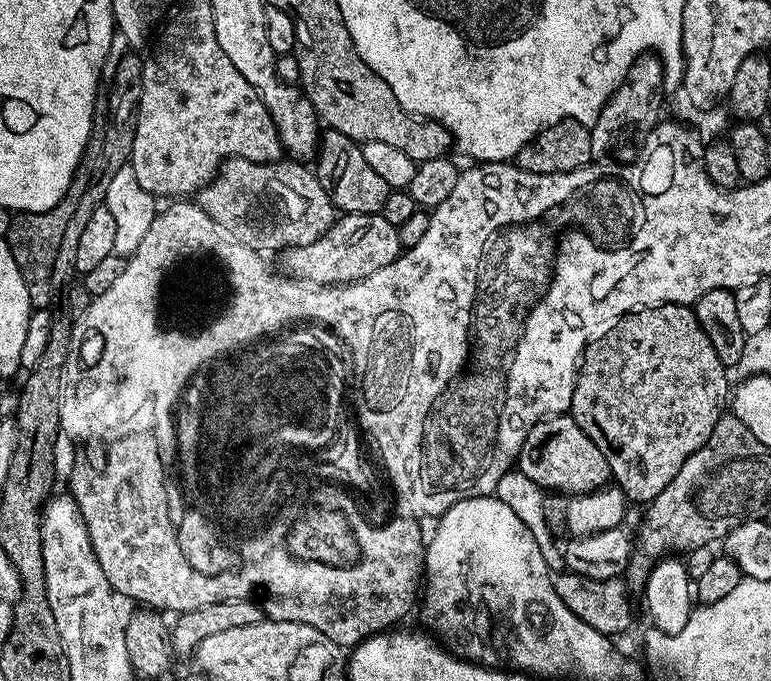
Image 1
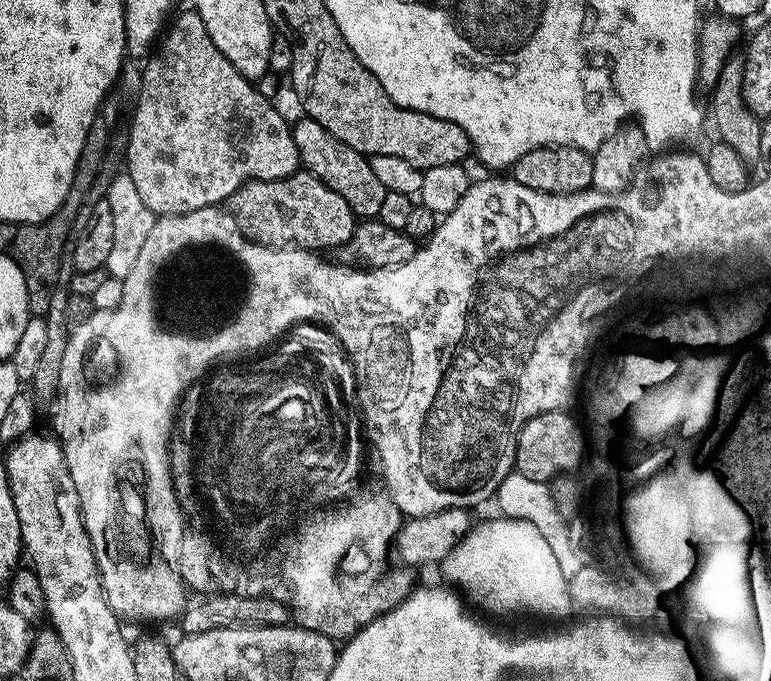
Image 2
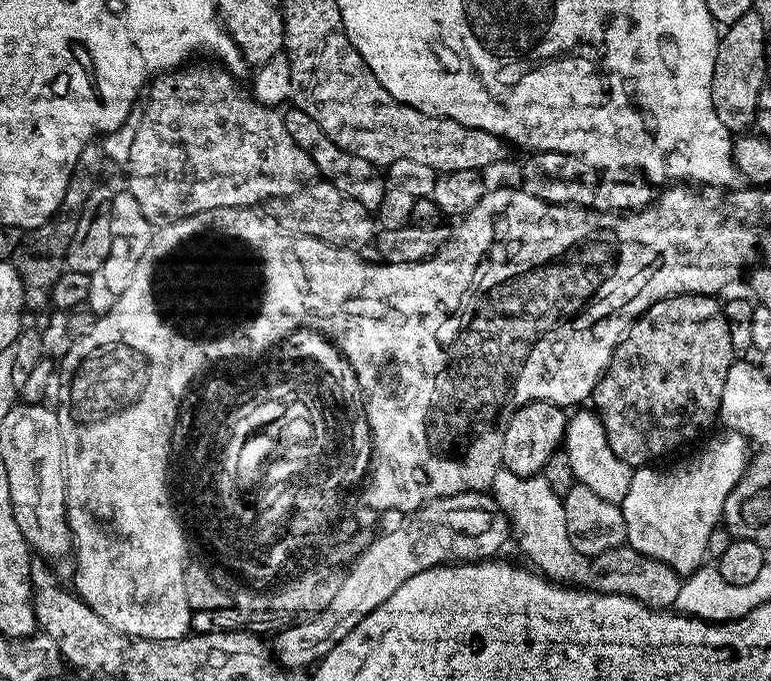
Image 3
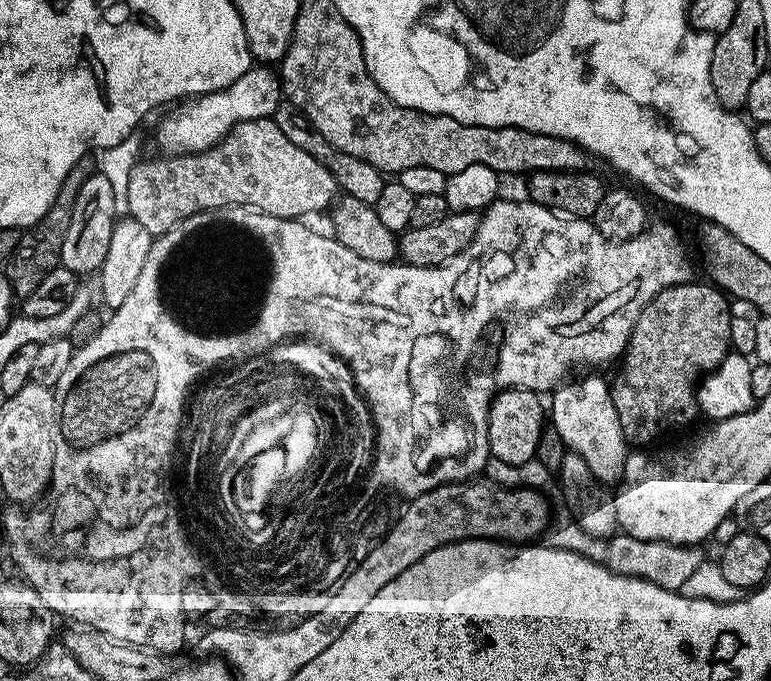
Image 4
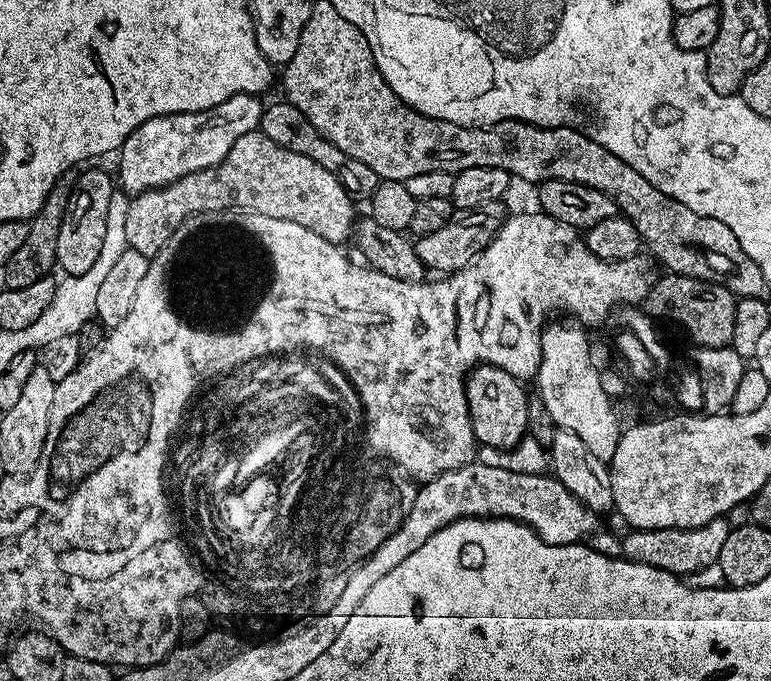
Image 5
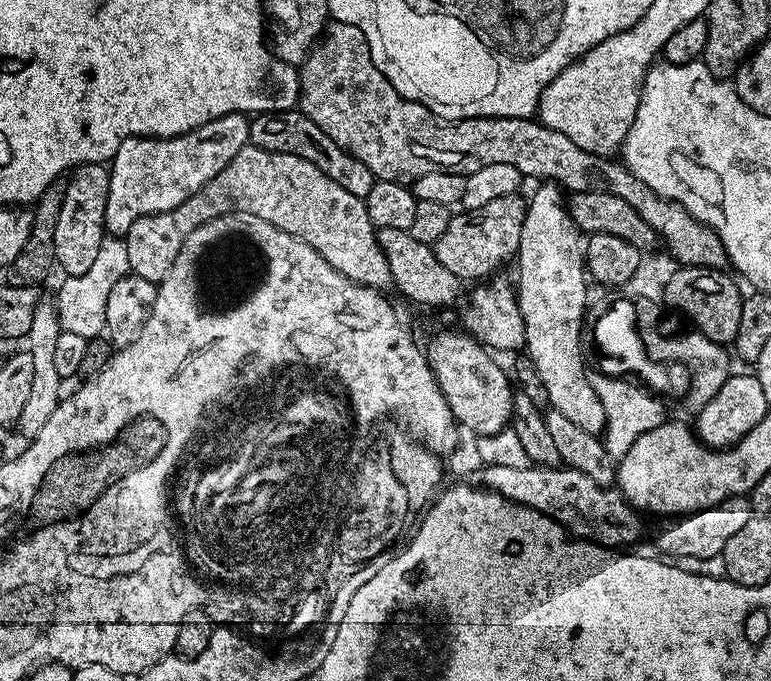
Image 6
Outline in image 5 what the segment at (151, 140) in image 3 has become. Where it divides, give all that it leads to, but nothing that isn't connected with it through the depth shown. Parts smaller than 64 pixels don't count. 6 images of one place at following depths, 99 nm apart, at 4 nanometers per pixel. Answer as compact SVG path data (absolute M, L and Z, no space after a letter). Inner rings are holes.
M259 130L250 134L242 134L234 146L230 146L230 154L217 168L198 170L194 174L186 174L178 178L174 183L164 188L149 188L147 192L139 193L129 199L126 210L126 242L128 247L138 250L138 254L149 258L156 256L158 250L182 226L184 220L191 216L197 216L203 212L231 212L243 210L246 212L257 212L266 214L270 218L286 218L298 222L298 226L306 226L306 230L314 230L322 238L331 240L333 244L343 245L344 239L351 237L354 225L358 219L358 213L352 209L353 197L348 191L314 158L306 158L302 154L294 154L289 148L278 146L270 142Z

